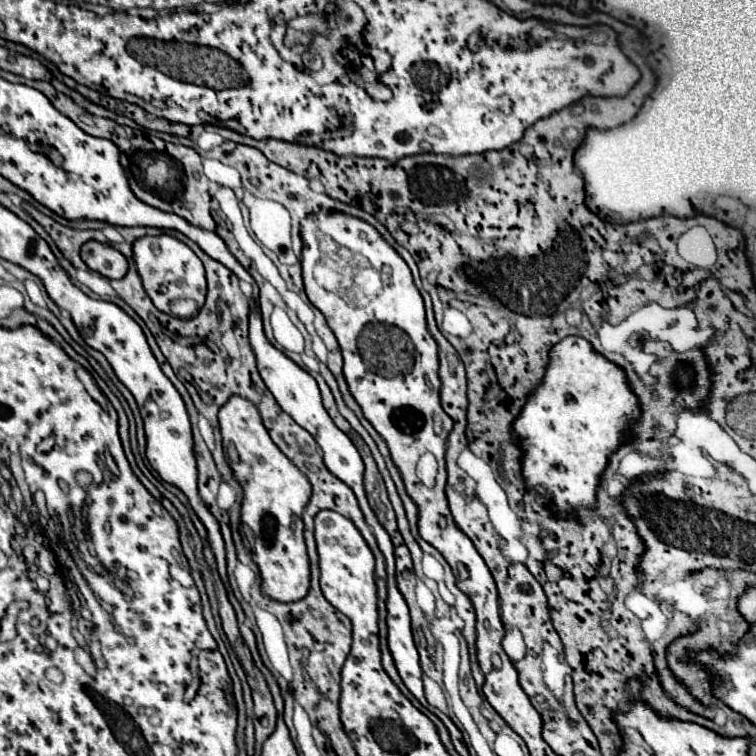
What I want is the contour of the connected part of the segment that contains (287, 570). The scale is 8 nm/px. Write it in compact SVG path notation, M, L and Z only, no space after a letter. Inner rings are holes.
M232 395L218 411L220 421L220 433L224 449L232 443L238 451L238 463L230 463L234 477L240 481L244 489L244 501L242 501L242 523L240 523L240 535L244 541L244 547L250 551L252 559L260 567L262 575L262 593L268 595L274 601L288 603L288 601L300 601L308 593L310 587L310 564L304 545L304 523L302 523L302 511L310 501L310 481L304 473L298 471L298 467L272 443L266 427L262 425L262 419L258 415L258 409L254 403L240 395Z

